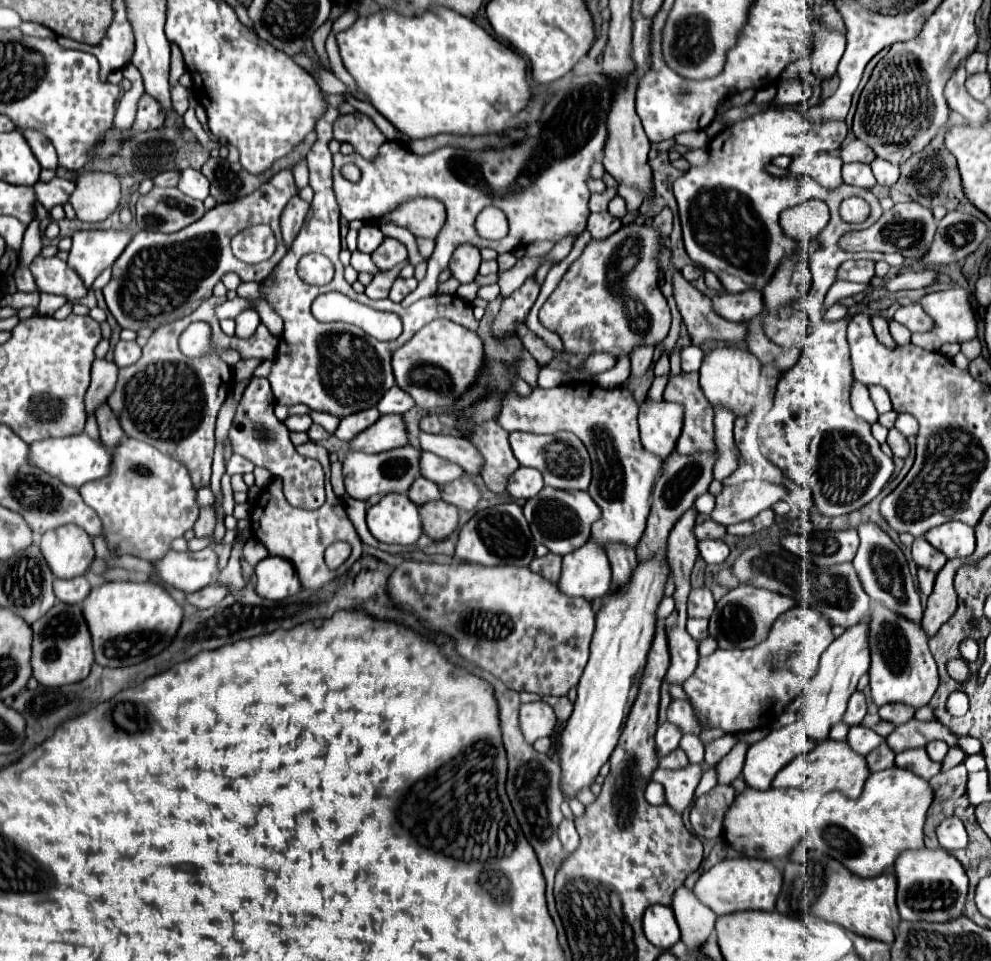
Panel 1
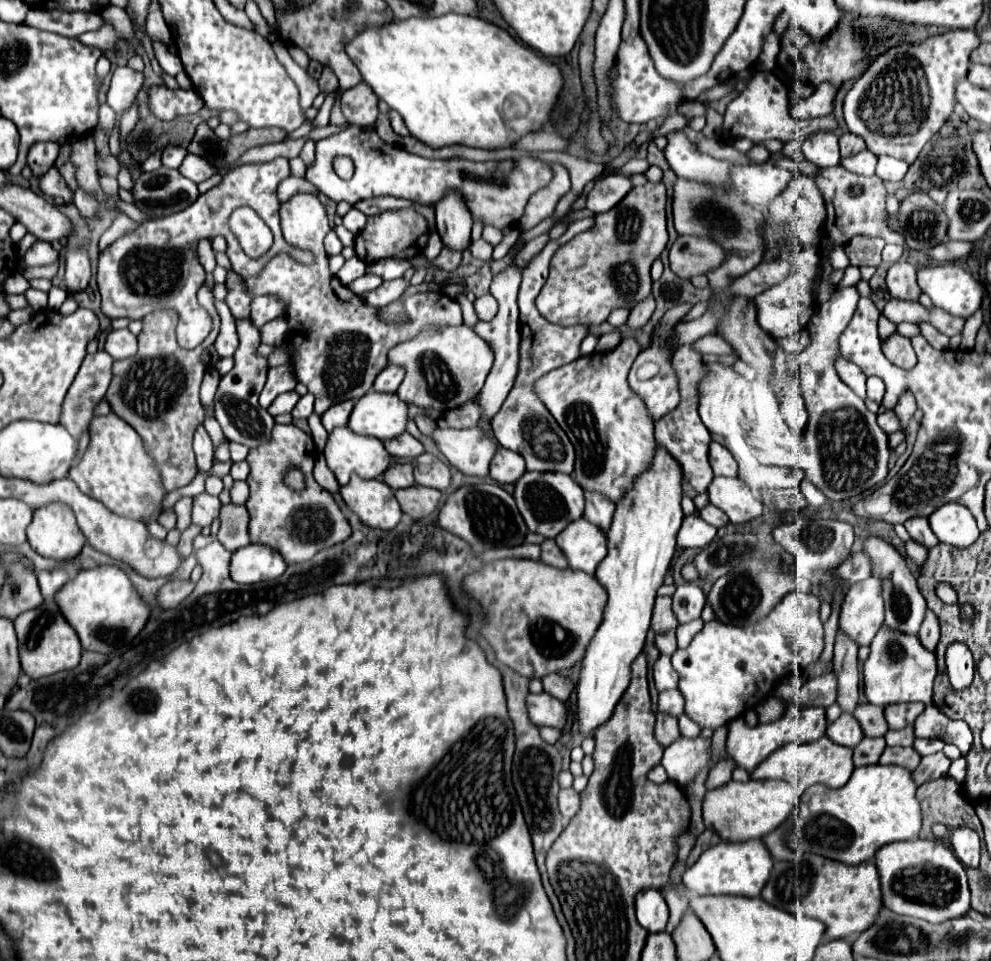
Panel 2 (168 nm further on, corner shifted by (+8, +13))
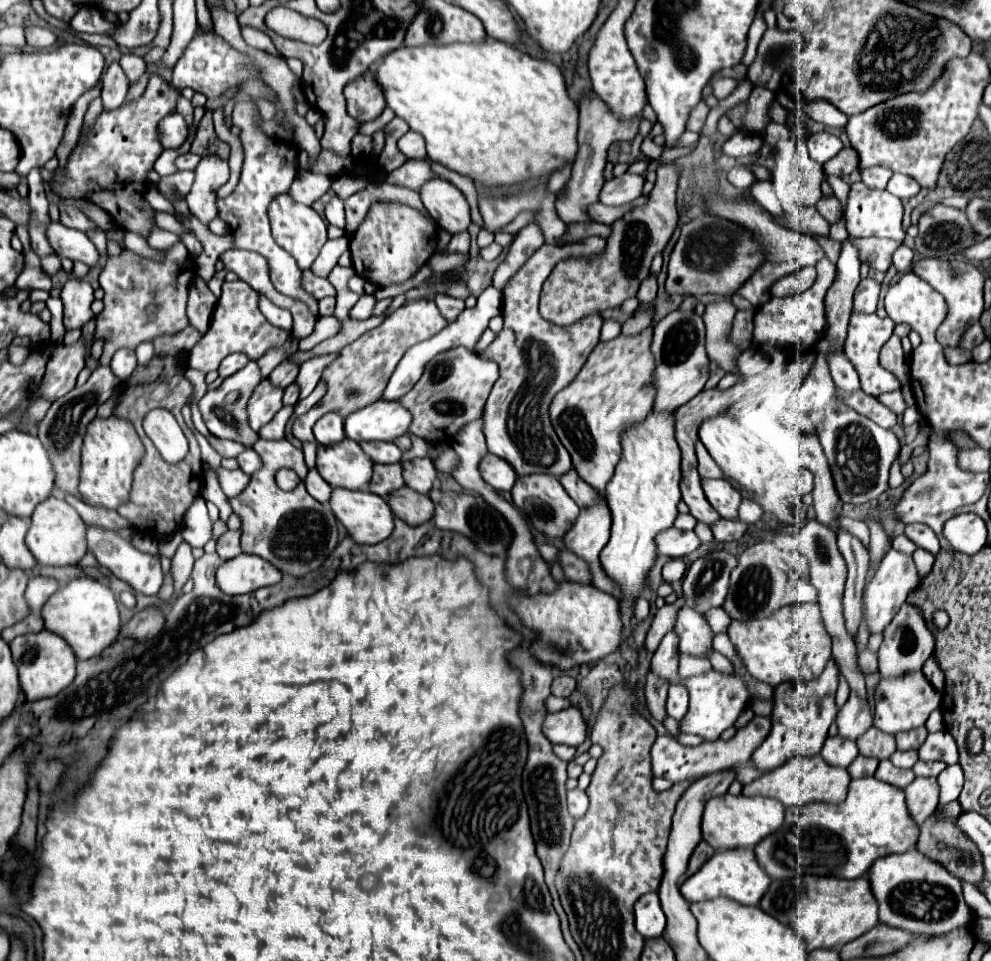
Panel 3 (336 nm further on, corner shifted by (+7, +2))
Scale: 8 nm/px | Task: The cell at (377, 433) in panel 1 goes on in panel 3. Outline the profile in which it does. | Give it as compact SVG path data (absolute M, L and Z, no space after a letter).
M376 401L346 417L346 437L352 441L394 441L408 433L412 415L398 401Z

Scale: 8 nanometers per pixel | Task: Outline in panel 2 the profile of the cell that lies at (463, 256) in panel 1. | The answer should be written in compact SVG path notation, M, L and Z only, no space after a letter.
M447 192L443 200L433 206L437 216L437 232L445 246L453 250L465 250L471 242L471 212L463 204L463 196L459 192Z

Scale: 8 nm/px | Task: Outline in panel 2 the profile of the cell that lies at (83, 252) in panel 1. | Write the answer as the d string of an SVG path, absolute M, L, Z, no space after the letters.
M67 250L67 260L65 260L65 284L67 292L75 294L87 288L91 280L91 266L89 266L89 256L81 250Z

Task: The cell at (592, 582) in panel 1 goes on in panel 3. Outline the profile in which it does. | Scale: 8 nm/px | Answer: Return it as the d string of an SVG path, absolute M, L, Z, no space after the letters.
M608 505L600 507L600 511L582 511L580 519L572 525L572 529L564 535L564 545L576 557L580 557L592 575L592 585L600 591L610 593L612 581L604 577L600 567L600 551L606 547L610 539L610 511Z

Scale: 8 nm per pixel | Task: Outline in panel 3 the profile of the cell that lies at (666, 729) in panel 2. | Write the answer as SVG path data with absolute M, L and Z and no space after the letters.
M648 673L644 693L646 693L646 703L648 703L648 709L650 709L652 717L662 723L668 717L668 713L666 713L668 683L664 683L662 679L656 679L652 673Z

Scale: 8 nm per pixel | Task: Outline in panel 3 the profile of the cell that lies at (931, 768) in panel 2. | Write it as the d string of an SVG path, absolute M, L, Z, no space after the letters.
M916 777L906 789L906 803L912 819L920 825L936 807L940 797L940 785L936 777Z

